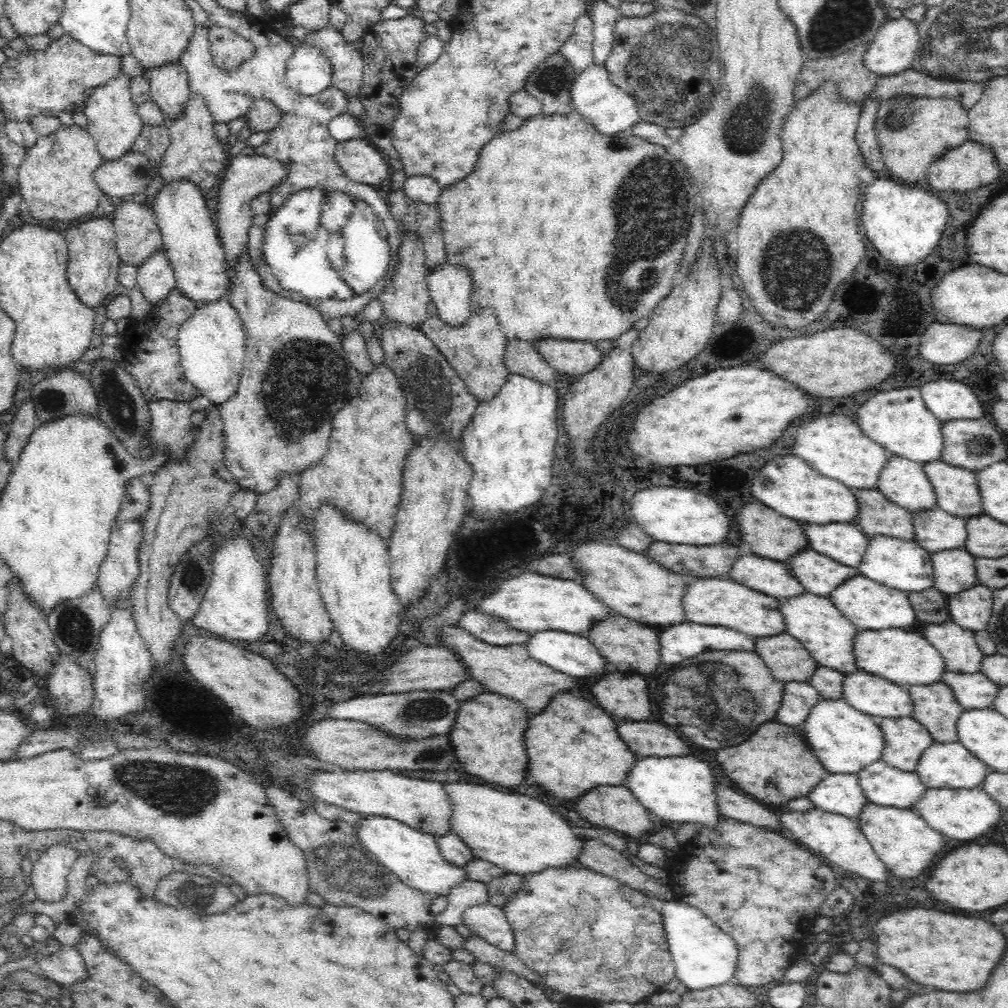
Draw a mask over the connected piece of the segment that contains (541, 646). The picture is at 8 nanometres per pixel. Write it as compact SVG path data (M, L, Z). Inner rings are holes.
M536 630L528 634L528 640L524 640L522 645L533 659L576 679L590 677L605 670L604 657L586 637L578 634L568 634L560 630Z

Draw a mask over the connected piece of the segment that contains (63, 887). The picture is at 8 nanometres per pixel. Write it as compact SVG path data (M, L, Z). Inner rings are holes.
M53 845L40 853L32 870L32 886L42 902L60 901L67 892L67 879L78 849L68 845Z

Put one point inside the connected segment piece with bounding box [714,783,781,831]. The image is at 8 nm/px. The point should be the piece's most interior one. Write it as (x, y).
(731, 804)

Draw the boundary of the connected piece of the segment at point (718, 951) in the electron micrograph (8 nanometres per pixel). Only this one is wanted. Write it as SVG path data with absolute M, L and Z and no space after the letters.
M678 900L656 901L662 929L675 966L675 977L688 989L702 990L710 986L734 982L739 951L734 940L724 933L708 915Z

